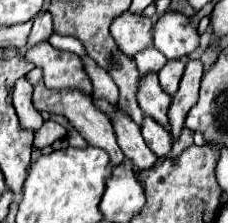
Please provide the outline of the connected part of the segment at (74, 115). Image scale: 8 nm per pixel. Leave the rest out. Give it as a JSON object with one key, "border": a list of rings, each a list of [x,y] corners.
{"border":[[[33,68],[33,70],[27,74],[27,80],[29,80],[29,82],[33,84],[33,88],[35,88],[35,92],[33,92],[33,106],[35,106],[39,112],[45,110],[45,112],[49,112],[49,114],[61,114],[61,116],[65,116],[65,118],[71,122],[71,126],[87,140],[87,144],[91,144],[91,146],[95,146],[95,148],[103,148],[103,150],[109,154],[113,168],[119,166],[119,164],[125,160],[121,148],[117,146],[111,120],[109,120],[99,108],[93,106],[93,98],[91,98],[91,96],[81,94],[79,90],[49,90],[49,88],[45,88],[41,68]]]}

